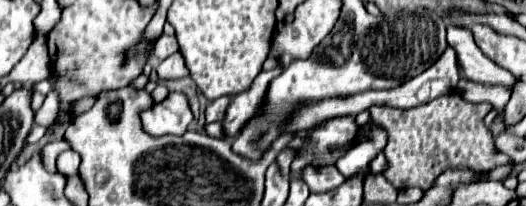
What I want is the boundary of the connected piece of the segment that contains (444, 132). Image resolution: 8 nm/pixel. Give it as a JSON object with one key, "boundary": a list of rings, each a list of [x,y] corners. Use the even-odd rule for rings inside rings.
{"boundary":[[[456,92],[410,110],[372,106],[372,120],[388,132],[388,144],[384,148],[384,154],[390,166],[384,172],[386,180],[398,190],[410,186],[428,190],[446,170],[472,168],[476,172],[488,172],[498,166],[510,164],[510,158],[496,150],[492,132],[484,126],[484,116],[490,110],[492,104],[472,104]]]}

